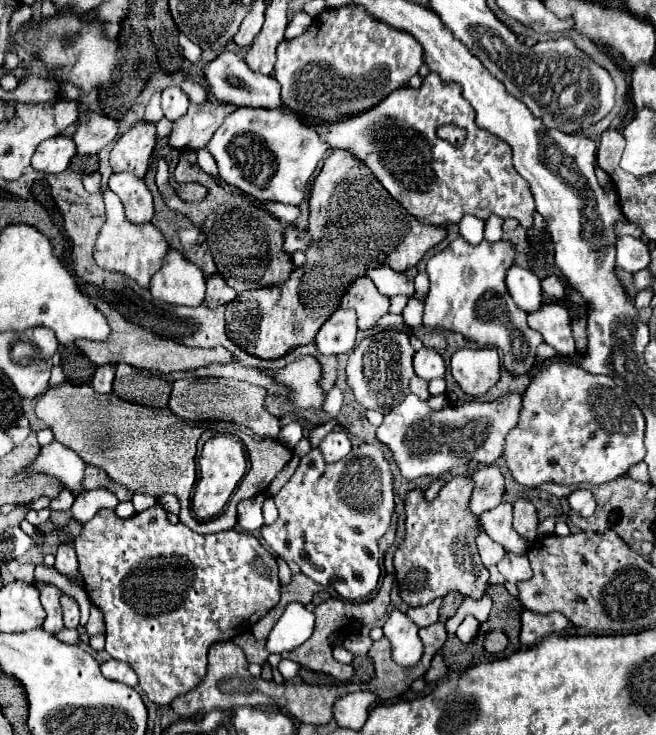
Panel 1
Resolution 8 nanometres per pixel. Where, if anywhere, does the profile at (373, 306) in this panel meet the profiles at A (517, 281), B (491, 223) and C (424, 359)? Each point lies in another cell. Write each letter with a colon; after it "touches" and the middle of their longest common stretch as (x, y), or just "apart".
A: apart
B: apart
C: apart

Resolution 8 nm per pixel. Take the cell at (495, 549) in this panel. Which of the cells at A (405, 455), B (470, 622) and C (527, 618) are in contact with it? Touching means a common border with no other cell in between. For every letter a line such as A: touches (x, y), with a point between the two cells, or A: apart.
A: apart
B: apart
C: apart

